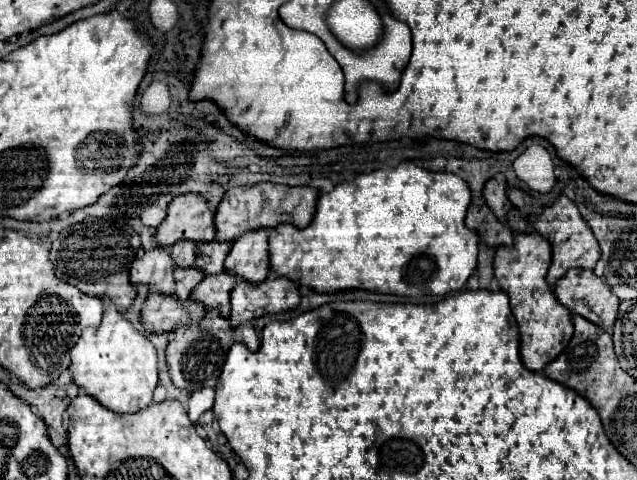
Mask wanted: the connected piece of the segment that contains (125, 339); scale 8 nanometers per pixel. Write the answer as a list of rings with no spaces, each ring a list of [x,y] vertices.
[[[111,303],[101,325],[97,329],[87,327],[71,349],[69,371],[73,373],[73,383],[103,407],[115,413],[137,413],[151,405],[153,389],[157,387],[157,351]]]

